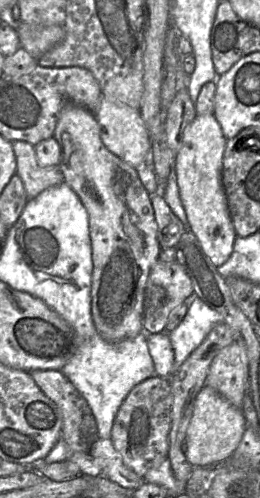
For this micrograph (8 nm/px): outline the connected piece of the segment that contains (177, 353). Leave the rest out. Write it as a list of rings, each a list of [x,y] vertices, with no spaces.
[[[193,296],[189,300],[185,317],[177,328],[169,333],[174,351],[174,373],[204,341],[210,331],[221,322],[223,317],[202,299]]]

